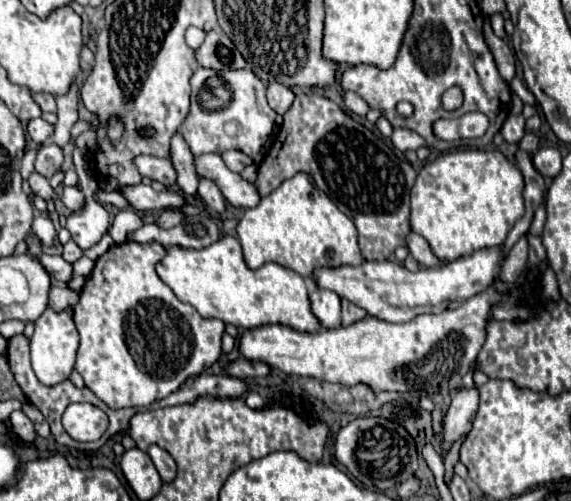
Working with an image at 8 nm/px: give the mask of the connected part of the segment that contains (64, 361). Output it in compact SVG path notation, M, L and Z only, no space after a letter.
M73 306L63 308L61 312L53 312L53 308L47 308L37 318L35 332L31 336L31 362L39 382L45 386L53 386L67 380L75 366L77 348L79 348L79 334L73 324Z

